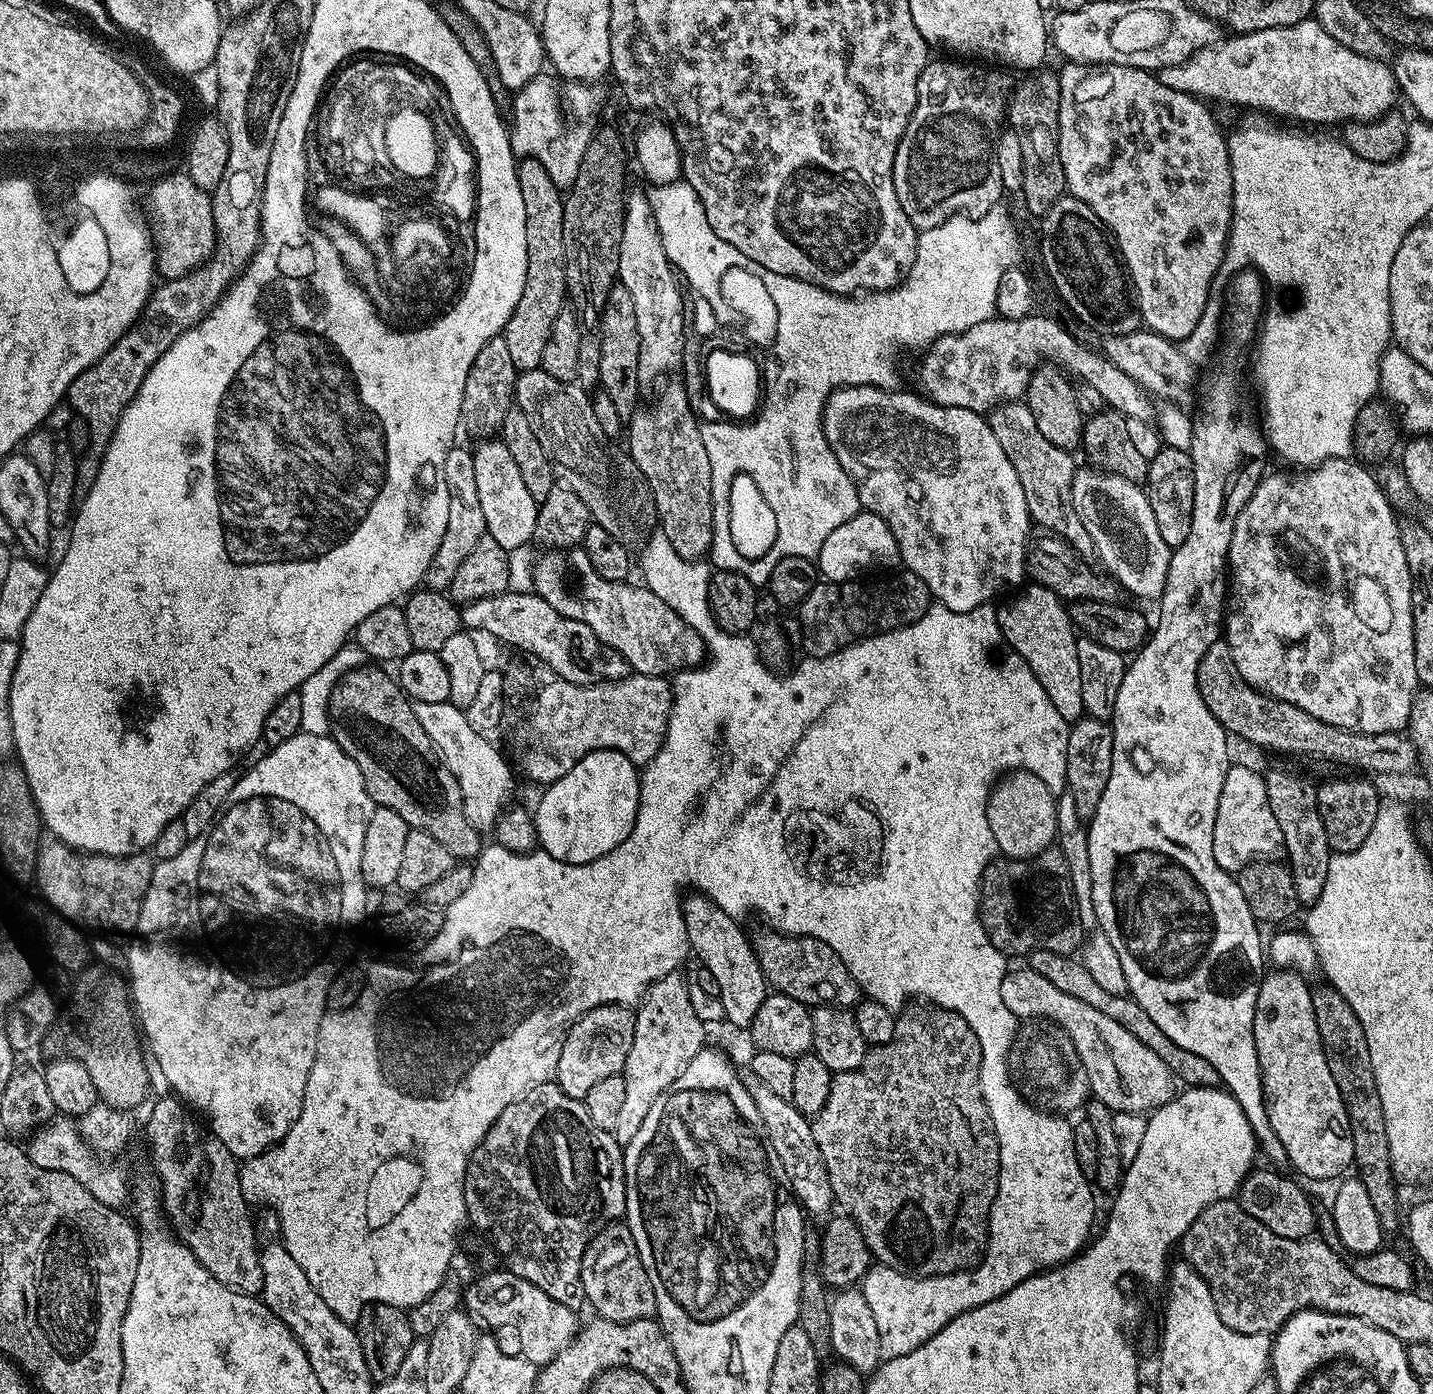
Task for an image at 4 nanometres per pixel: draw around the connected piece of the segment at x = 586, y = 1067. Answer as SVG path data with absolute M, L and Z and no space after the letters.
M603 1004L581 1016L564 1036L554 1083L570 1098L583 1100L601 1078L621 1075L630 1042L634 1042L635 1021L633 1009L623 1004Z

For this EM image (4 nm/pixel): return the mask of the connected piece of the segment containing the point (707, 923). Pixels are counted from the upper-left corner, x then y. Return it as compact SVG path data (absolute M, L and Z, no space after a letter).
M699 894L685 895L682 900L684 909L684 921L686 922L686 934L688 935L688 946L693 957L697 956L699 967L710 970L714 974L714 979L718 982L718 996L722 1002L724 1020L732 1023L736 1028L751 1029L754 1022L754 1014L758 1014L758 1006L770 995L770 985L764 979L764 971L756 957L756 950L753 941L748 940L746 933L740 929L741 925L730 914L709 898Z

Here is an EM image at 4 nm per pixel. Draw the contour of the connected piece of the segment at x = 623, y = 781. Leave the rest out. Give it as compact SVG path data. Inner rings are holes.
M603 748L586 754L586 758L579 760L574 770L570 770L570 774L562 774L562 778L547 785L541 792L544 793L534 807L539 847L567 864L589 864L626 842L630 830L634 830L640 805L640 772L637 764L630 762L626 754Z

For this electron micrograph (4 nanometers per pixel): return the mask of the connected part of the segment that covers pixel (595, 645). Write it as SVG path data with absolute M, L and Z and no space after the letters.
M509 590L494 594L490 598L478 598L460 608L460 622L473 633L485 632L504 644L513 644L524 652L529 652L536 660L541 660L552 671L553 677L571 684L594 684L605 680L620 680L629 675L626 658L610 646L606 646L586 626L586 622L574 622L550 606L535 591L515 592Z

